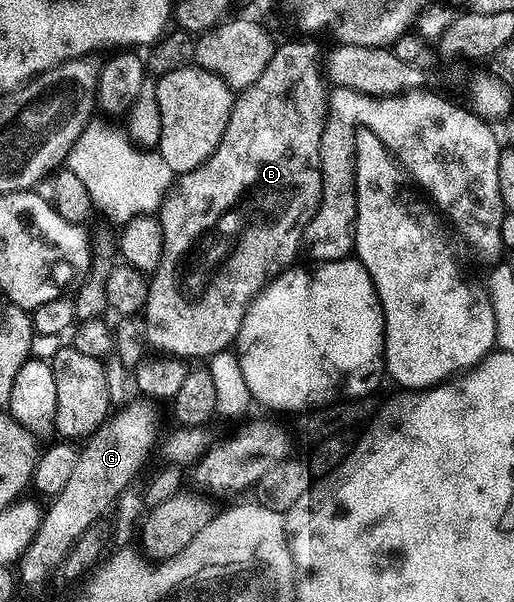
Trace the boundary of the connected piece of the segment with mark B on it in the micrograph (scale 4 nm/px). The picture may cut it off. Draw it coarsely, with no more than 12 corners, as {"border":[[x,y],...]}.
{"border":[[280,42],[159,204],[148,344],[228,350],[323,200],[318,49]]}

